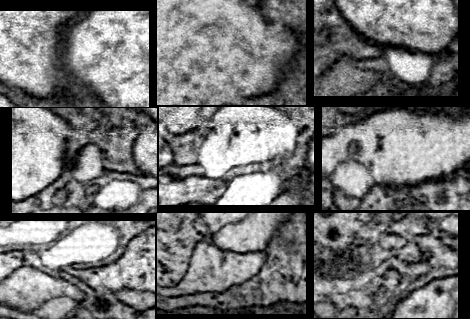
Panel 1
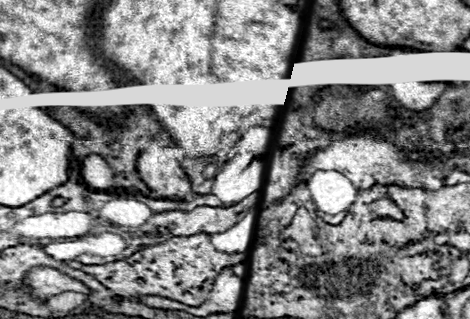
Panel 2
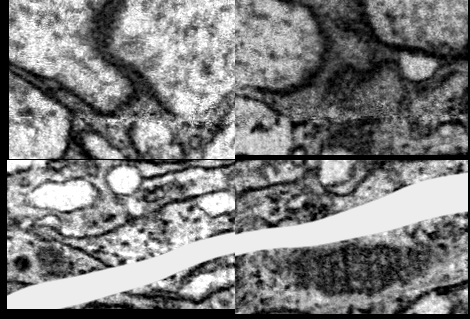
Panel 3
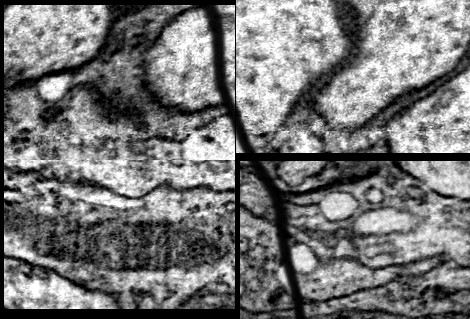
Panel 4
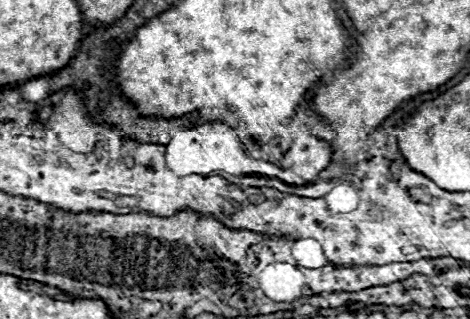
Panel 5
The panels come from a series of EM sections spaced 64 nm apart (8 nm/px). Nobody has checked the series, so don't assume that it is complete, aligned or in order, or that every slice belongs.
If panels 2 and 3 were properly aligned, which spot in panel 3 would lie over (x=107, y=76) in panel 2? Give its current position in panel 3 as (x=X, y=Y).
(x=100, y=72)

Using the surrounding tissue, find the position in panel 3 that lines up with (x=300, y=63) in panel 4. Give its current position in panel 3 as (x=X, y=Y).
(x=165, y=57)

